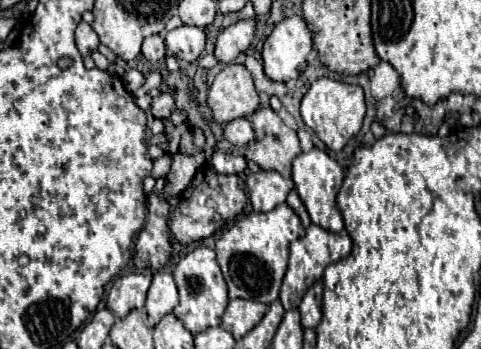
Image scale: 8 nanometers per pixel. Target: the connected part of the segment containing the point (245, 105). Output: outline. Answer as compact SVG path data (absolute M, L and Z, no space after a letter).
M243 64L225 66L209 88L209 108L213 120L227 124L241 116L251 116L259 108L259 94L253 88L253 78Z

